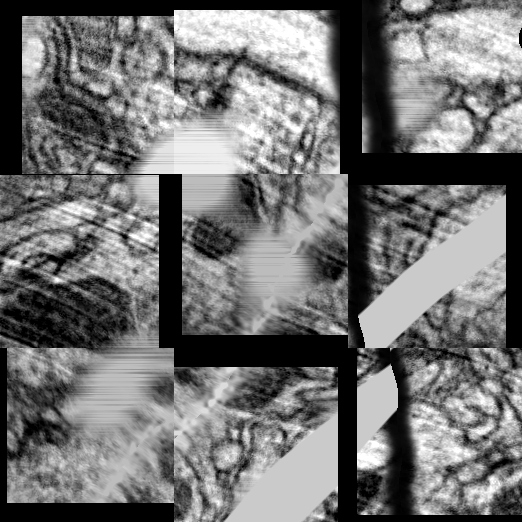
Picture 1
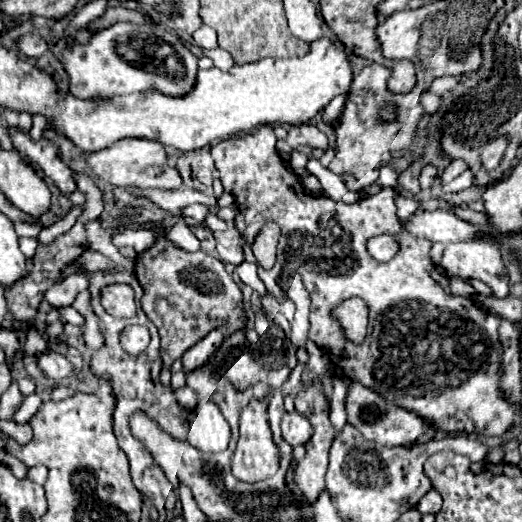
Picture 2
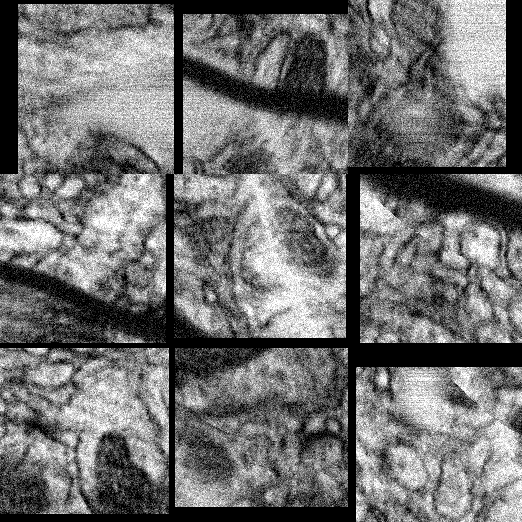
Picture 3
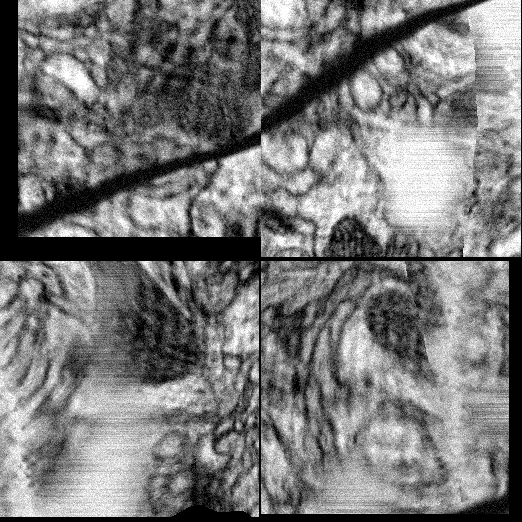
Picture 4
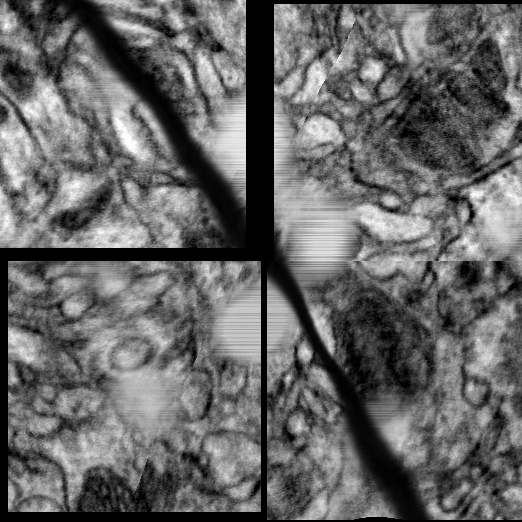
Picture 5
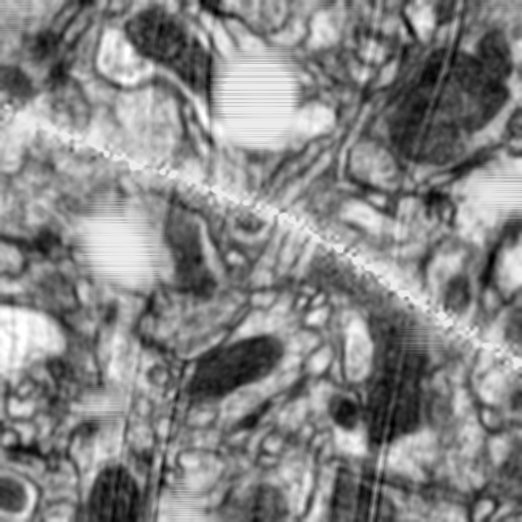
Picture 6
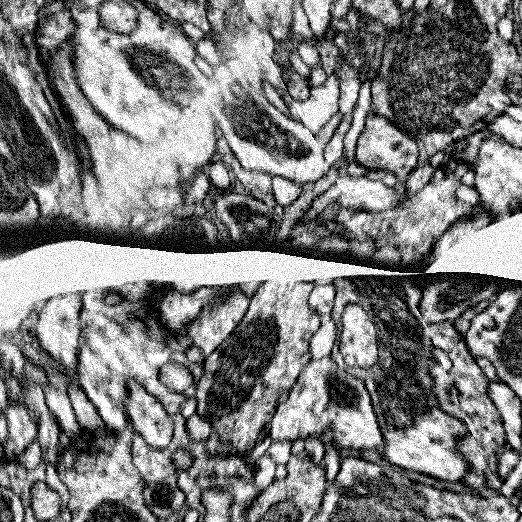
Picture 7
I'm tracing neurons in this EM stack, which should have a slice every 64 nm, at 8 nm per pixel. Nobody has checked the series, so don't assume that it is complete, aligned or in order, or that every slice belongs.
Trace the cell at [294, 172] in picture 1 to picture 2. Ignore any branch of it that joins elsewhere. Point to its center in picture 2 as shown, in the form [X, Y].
[228, 214]

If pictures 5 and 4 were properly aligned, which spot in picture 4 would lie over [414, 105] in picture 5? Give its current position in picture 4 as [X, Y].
[170, 56]

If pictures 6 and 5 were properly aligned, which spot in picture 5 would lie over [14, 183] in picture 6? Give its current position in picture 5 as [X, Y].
[14, 204]

